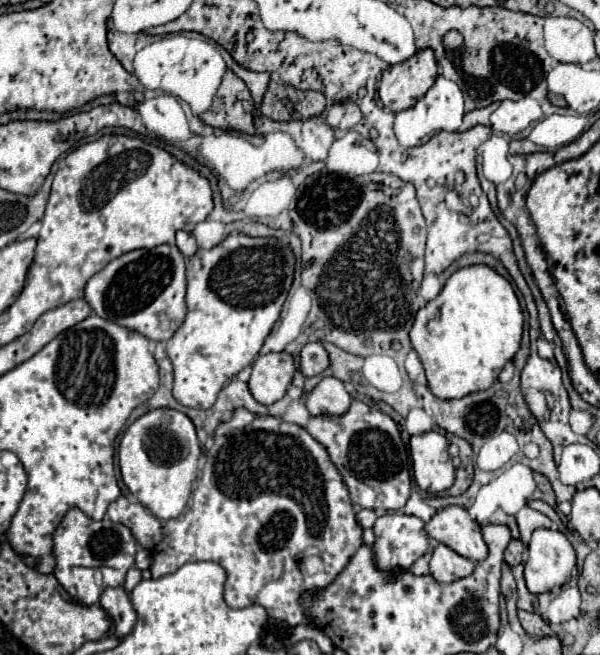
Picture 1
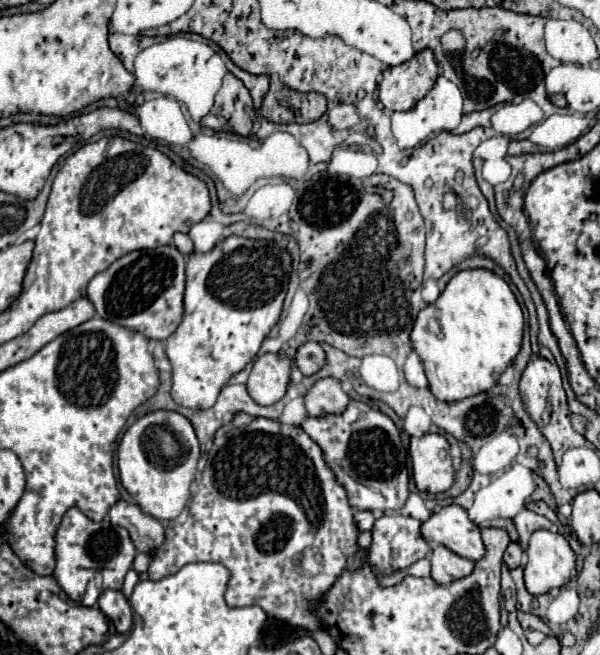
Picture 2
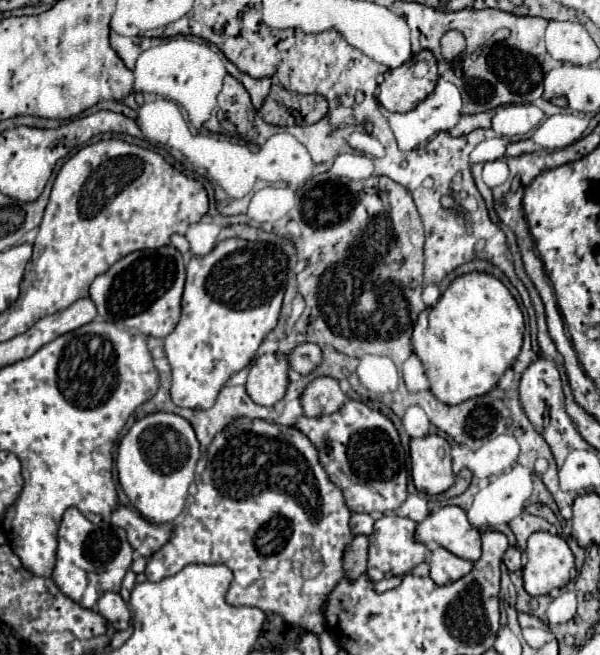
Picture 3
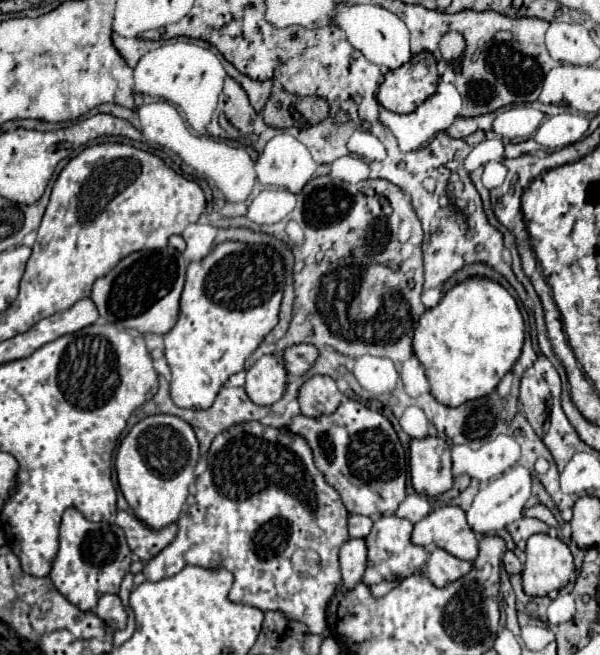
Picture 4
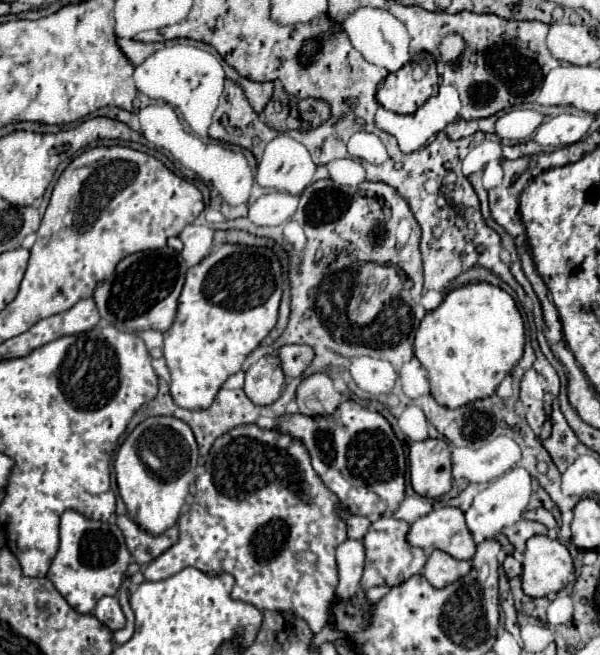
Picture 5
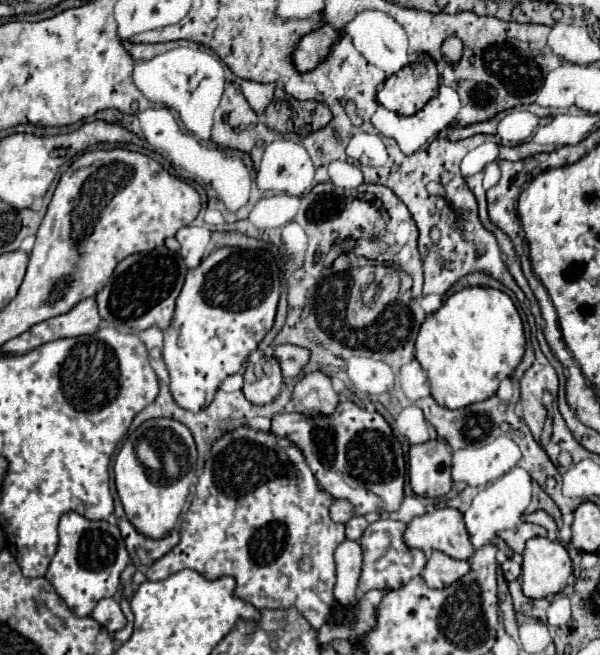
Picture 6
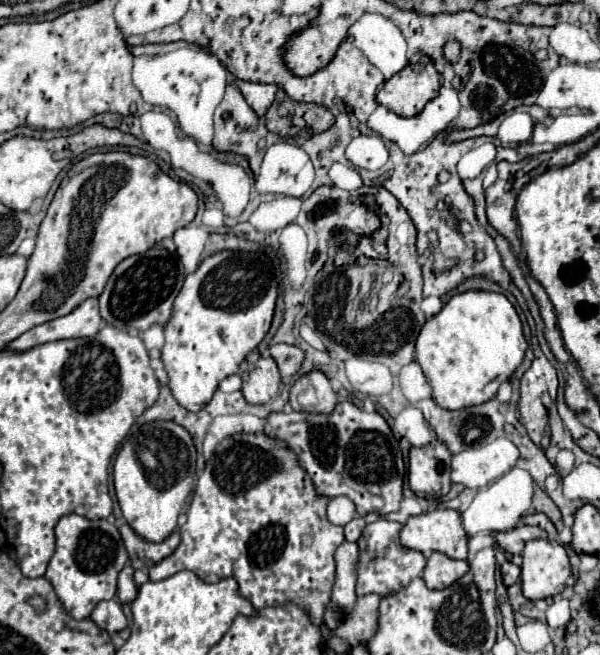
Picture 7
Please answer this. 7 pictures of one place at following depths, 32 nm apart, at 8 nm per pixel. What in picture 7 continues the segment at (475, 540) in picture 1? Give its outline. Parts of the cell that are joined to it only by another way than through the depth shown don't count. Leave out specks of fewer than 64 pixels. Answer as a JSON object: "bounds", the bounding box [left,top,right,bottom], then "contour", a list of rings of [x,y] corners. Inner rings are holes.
{"bounds":[400,510,468,560],"contour":[[[432,510],[408,518],[400,530],[400,542],[410,550],[422,554],[436,550],[452,560],[466,560],[468,554],[468,536],[456,510]]]}

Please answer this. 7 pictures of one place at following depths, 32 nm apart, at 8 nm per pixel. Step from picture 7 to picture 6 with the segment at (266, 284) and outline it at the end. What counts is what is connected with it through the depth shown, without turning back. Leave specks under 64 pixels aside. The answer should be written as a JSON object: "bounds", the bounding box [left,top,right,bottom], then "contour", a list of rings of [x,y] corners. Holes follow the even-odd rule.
{"bounds":[162,248,282,412],"contour":[[[218,248],[200,266],[186,276],[186,284],[176,298],[176,310],[170,326],[164,330],[162,358],[170,374],[170,392],[174,400],[192,412],[206,408],[212,402],[222,380],[236,374],[250,352],[258,348],[262,338],[274,324],[276,304],[280,296],[282,280],[274,256],[268,250],[240,250],[240,248]]]}

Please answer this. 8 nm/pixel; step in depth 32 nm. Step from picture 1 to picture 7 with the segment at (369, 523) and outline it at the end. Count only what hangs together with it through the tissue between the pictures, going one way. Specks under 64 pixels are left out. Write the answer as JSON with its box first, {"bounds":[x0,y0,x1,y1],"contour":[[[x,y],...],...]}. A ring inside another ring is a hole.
{"bounds":[344,516,366,542],"contour":[[[356,516],[354,520],[350,520],[350,522],[344,526],[344,538],[346,538],[348,542],[356,542],[356,540],[360,538],[364,526],[366,526],[364,518],[362,518],[362,516]]]}

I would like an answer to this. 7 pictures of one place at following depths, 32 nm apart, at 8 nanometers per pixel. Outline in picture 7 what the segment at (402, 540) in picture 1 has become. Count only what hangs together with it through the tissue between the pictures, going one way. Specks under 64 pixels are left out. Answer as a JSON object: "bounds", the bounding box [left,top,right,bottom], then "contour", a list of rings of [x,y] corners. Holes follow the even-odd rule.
{"bounds":[356,520,426,598],"contour":[[[376,520],[374,524],[368,524],[364,528],[364,534],[358,540],[358,578],[356,578],[356,596],[366,594],[378,594],[380,598],[386,598],[394,592],[404,590],[414,578],[422,576],[426,558],[416,550],[406,550],[400,544],[400,528],[402,524],[390,522],[390,520]]]}

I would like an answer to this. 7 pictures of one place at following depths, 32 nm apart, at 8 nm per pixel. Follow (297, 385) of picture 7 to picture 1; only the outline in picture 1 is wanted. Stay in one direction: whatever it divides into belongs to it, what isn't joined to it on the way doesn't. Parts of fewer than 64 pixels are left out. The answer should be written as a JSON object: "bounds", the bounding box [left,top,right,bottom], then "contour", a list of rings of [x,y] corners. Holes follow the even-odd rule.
{"bounds":[306,378,352,416],"contour":[[[322,378],[312,392],[306,396],[306,408],[310,416],[320,414],[344,414],[350,406],[352,398],[344,390],[342,380],[338,378]]]}

